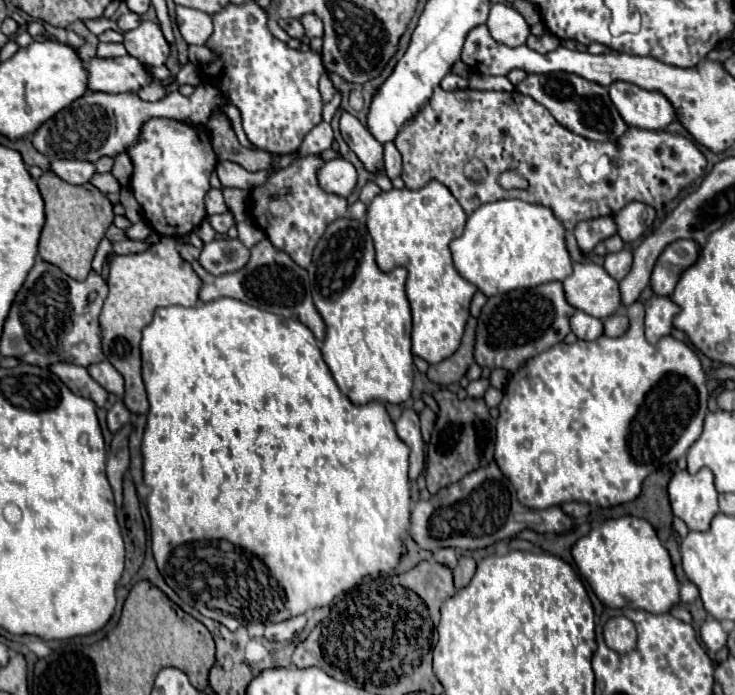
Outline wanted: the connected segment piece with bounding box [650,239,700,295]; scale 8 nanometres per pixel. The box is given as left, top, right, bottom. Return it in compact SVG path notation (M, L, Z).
M674 241L670 243L662 255L658 257L654 269L652 269L652 277L650 277L650 285L652 291L656 295L670 295L676 287L676 279L680 279L682 271L688 269L696 257L700 253L700 247L694 241Z

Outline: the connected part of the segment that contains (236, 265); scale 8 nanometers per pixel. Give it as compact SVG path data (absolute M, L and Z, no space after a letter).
M214 239L204 245L198 261L210 275L224 275L238 271L250 259L250 249L246 249L238 239Z

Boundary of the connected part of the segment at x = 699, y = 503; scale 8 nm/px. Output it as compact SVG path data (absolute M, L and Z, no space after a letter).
M700 469L696 475L676 471L668 483L670 507L690 531L706 531L712 517L718 513L718 493L710 469Z

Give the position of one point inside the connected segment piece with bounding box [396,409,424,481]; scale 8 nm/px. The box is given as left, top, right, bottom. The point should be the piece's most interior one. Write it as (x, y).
(408, 427)

